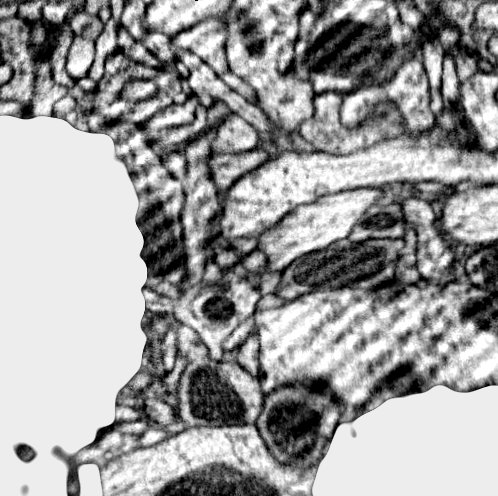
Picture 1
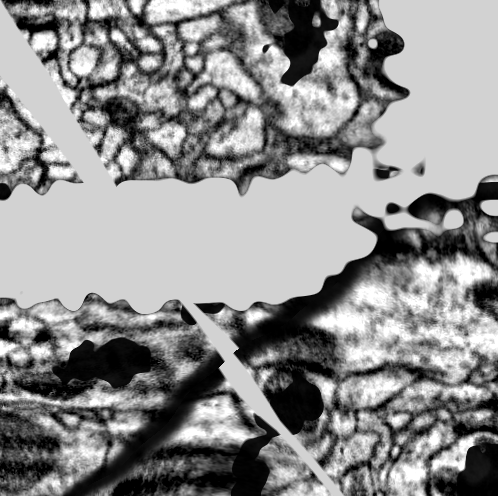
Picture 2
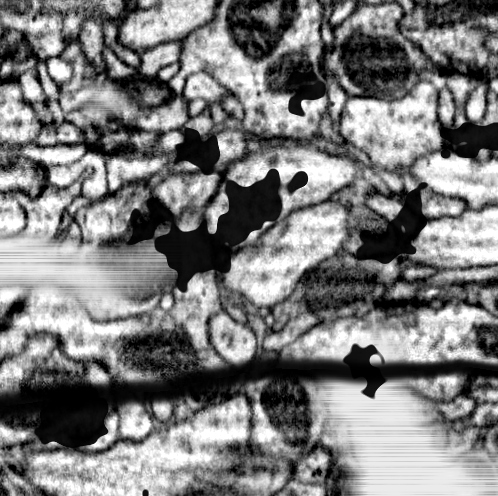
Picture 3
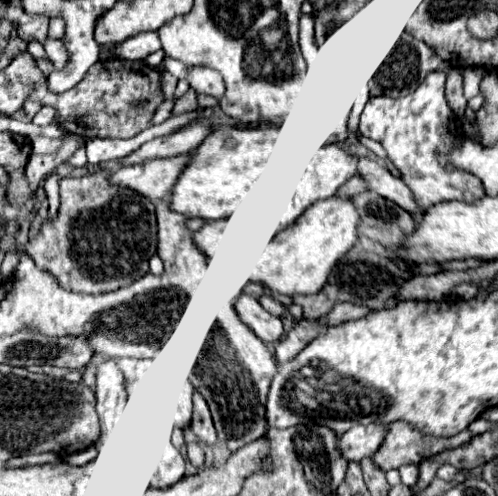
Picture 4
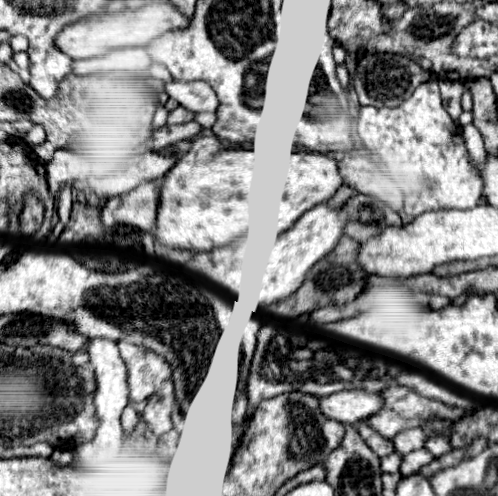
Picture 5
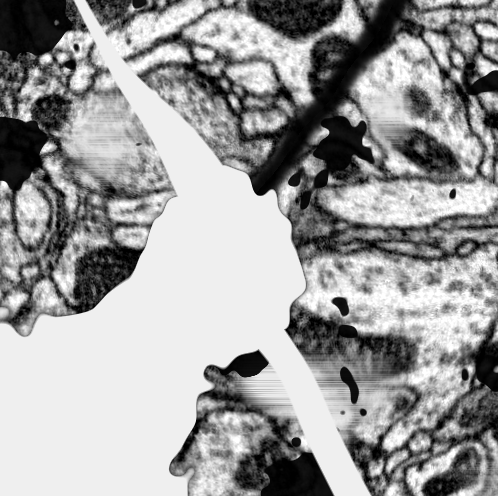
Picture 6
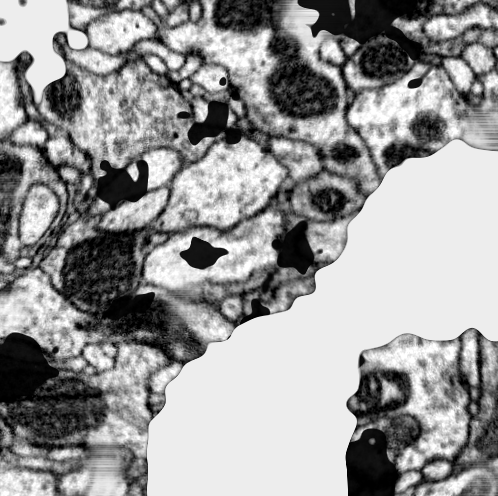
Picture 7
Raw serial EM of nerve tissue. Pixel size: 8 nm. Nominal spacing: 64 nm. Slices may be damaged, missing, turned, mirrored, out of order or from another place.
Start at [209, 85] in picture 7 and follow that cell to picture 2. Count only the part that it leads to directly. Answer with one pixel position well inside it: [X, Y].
[247, 134]

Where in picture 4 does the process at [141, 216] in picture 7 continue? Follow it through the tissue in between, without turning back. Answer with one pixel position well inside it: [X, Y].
[154, 181]

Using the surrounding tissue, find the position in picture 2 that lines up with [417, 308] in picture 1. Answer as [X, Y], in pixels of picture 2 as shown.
[428, 293]

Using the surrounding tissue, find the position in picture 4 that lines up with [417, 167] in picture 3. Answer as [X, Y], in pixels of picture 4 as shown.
[423, 152]

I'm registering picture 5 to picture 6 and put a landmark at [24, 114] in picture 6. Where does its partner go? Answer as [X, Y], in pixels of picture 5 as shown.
[0, 106]

